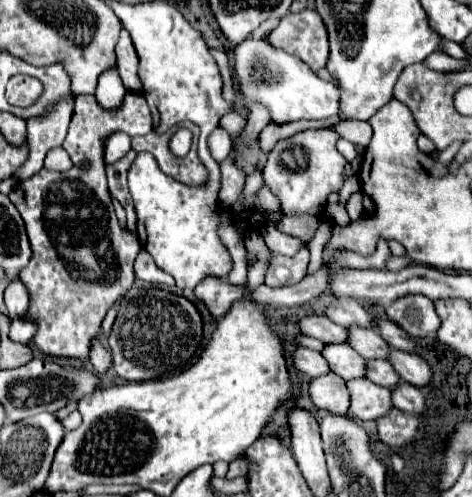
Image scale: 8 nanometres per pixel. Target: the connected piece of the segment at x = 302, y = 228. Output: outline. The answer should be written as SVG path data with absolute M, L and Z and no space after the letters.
M283 216L281 222L277 224L277 228L285 234L291 234L291 236L297 236L297 238L309 242L317 230L317 224L319 224L319 218L315 218L315 216L303 216L303 218Z

